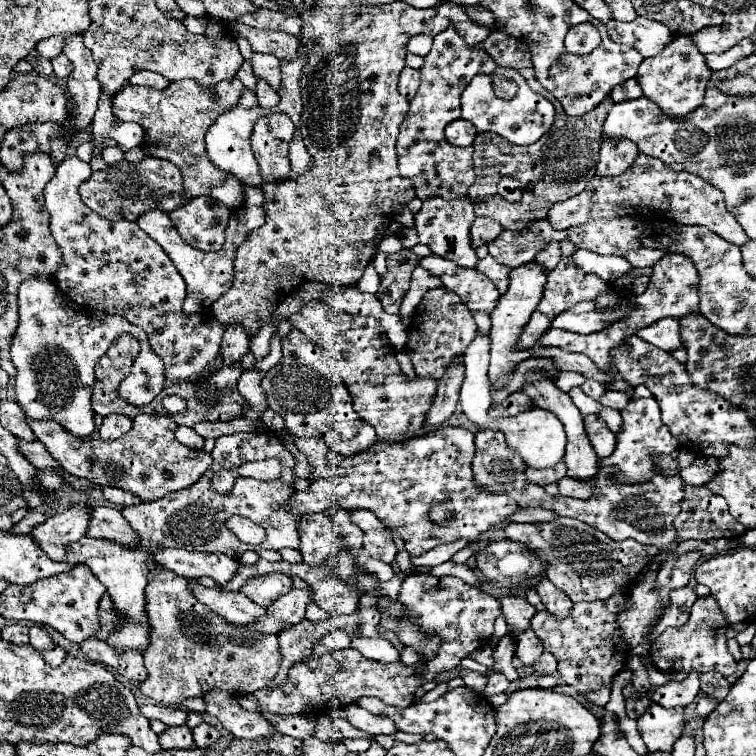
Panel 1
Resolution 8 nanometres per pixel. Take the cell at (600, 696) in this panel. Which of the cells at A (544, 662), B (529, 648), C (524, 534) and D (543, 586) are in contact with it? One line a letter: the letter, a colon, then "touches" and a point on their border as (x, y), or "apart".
A: touches (554, 658)
B: touches (538, 638)
C: touches (601, 599)
D: touches (557, 616)

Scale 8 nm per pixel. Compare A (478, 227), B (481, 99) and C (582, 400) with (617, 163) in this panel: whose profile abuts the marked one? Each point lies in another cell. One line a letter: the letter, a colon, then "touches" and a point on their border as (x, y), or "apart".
A: apart
B: apart
C: apart

